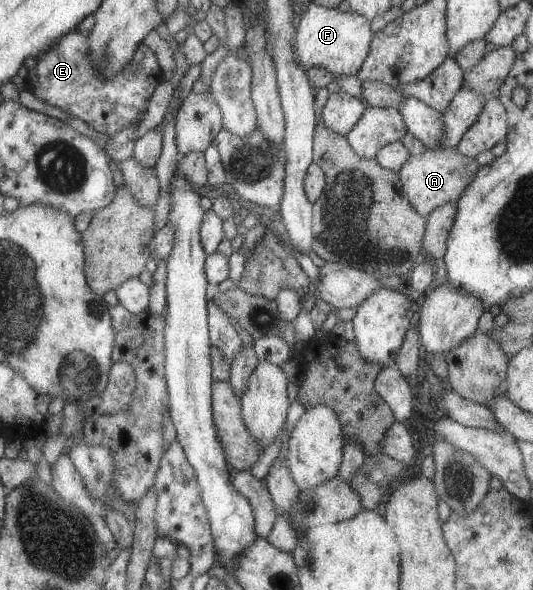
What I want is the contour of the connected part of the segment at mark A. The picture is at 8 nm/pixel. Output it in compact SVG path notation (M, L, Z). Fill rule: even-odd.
M455 148L426 150L422 154L409 156L397 171L402 189L410 205L426 217L435 207L445 203L454 203L474 177L479 165L470 157L462 157Z

